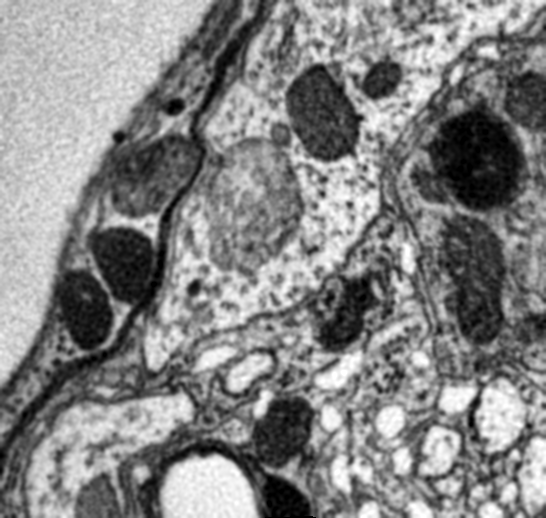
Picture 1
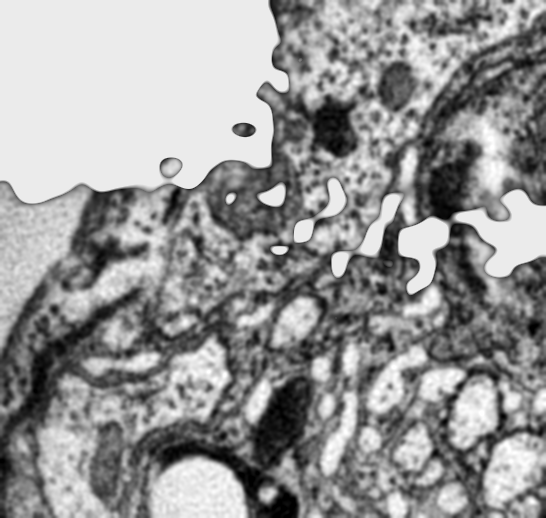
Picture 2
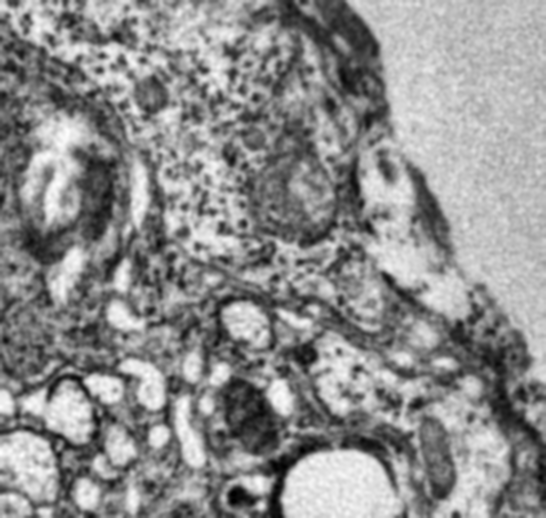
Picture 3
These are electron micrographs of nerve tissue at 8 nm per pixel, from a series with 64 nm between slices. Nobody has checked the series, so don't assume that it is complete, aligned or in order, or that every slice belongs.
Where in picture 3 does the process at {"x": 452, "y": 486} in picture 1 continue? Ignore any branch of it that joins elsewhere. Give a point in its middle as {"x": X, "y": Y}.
{"x": 99, "y": 463}

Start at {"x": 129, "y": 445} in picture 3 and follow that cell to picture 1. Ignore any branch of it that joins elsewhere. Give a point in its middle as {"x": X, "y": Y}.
{"x": 442, "y": 445}

